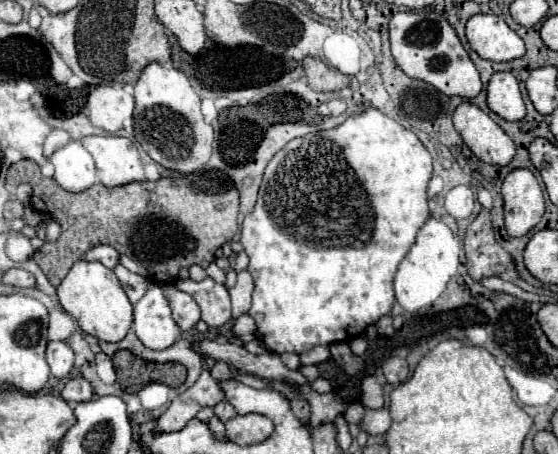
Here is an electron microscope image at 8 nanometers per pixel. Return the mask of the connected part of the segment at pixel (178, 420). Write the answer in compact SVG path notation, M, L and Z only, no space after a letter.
M209 368L201 372L199 380L187 388L183 394L179 394L171 406L167 408L167 412L155 422L153 432L155 434L169 434L169 432L179 432L183 430L183 426L195 418L195 414L203 408L203 406L215 406L223 400L223 392L217 384L217 380L209 374Z

